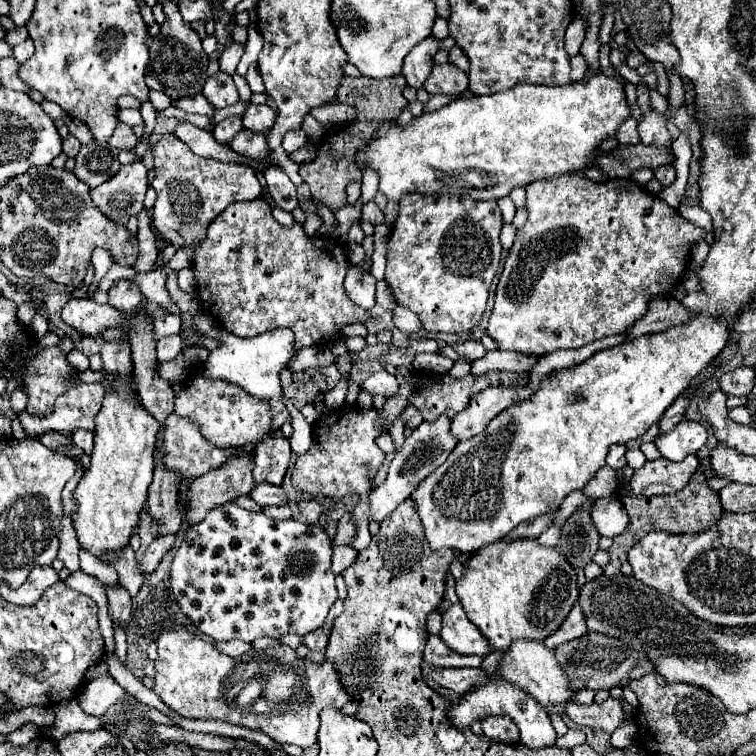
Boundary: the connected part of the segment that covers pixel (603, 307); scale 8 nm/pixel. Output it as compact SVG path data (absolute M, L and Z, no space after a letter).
M576 172L576 174L564 174L558 178L550 178L550 180L536 180L526 188L526 212L528 212L528 220L522 228L518 228L514 246L508 252L508 258L506 258L506 264L504 264L504 270L502 270L502 276L500 276L500 282L496 288L494 310L490 314L486 332L498 342L500 350L516 350L516 352L532 354L532 356L544 356L544 354L550 354L556 350L566 350L566 348L580 348L594 340L622 334L626 328L630 328L636 320L640 320L648 312L648 302L652 302L654 298L672 296L672 292L686 278L684 272L690 262L692 246L706 238L706 232L700 226L684 220L680 214L674 212L674 208L670 208L658 196L646 194L644 190L634 186L630 178L622 178L622 180L610 178L604 182L592 182L582 172Z

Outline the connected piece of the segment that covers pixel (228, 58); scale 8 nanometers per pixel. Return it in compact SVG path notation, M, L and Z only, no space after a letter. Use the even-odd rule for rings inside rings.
M228 47L222 53L222 56L218 58L218 64L220 64L220 70L224 70L226 74L234 74L236 72L236 66L240 62L244 52L241 47ZM240 48L240 49L237 49Z

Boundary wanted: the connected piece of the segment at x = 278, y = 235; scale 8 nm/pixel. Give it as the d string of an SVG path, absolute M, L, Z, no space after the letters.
M258 198L228 206L228 210L224 210L224 214L210 224L206 240L194 252L192 270L198 280L198 300L202 312L212 316L212 320L228 332L250 338L264 334L266 330L286 326L296 334L296 348L326 348L338 338L342 326L362 322L366 318L366 310L356 306L346 296L342 286L350 266L352 264L348 262L340 242L322 236L308 236L298 222L292 228L278 224L270 214L268 202Z

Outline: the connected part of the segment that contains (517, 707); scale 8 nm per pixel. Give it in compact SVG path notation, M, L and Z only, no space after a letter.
M490 652L484 662L482 662L482 670L486 674L486 682L482 682L482 686L472 688L472 692L464 694L460 698L458 704L450 706L448 710L448 720L454 722L454 726L458 728L470 728L472 722L488 718L488 716L508 716L516 722L516 726L520 728L520 742L528 748L544 748L544 746L552 746L556 742L556 730L550 722L550 716L546 712L544 706L540 706L532 694L528 694L526 690L518 688L516 684L508 682L502 674L500 674L500 662L502 662L502 652Z

